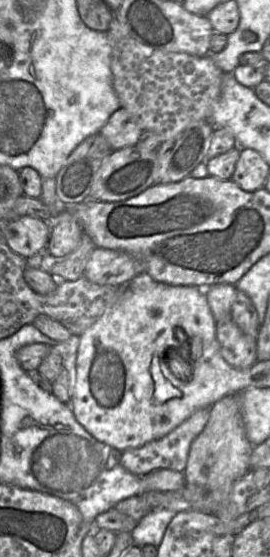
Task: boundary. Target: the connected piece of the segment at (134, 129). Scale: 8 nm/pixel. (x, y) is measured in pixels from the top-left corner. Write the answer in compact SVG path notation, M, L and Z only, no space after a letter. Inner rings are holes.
M124 108L115 111L100 130L112 150L135 146L142 132L134 117Z

